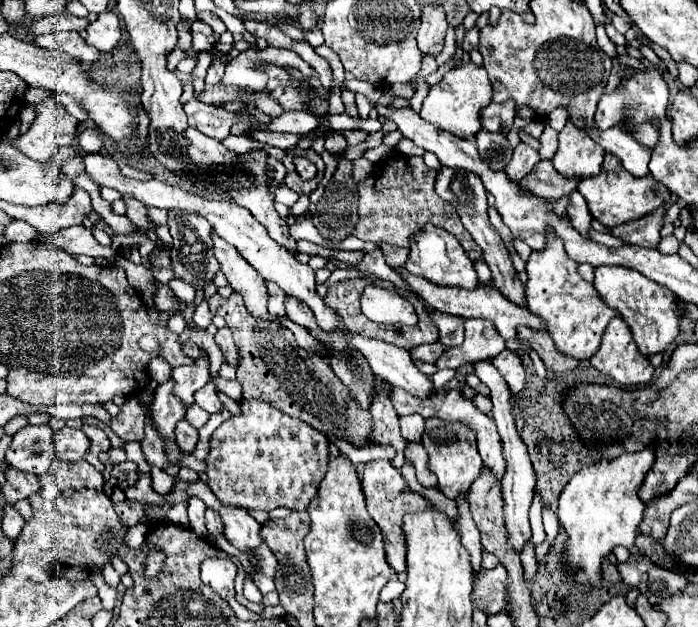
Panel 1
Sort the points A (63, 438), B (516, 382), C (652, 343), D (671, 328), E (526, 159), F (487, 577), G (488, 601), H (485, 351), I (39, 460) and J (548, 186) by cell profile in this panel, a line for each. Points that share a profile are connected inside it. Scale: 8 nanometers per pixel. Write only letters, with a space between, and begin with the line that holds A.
A
B
C D
E
F G
H
I
J

